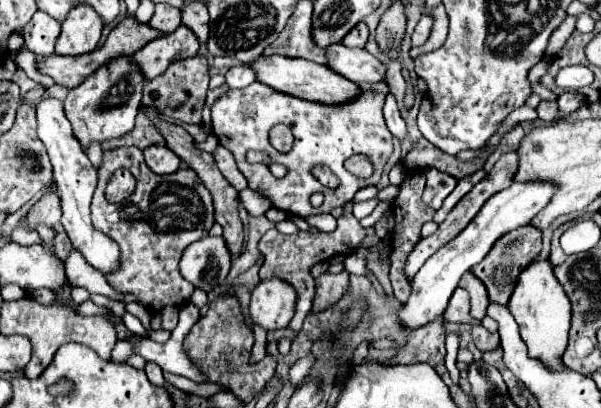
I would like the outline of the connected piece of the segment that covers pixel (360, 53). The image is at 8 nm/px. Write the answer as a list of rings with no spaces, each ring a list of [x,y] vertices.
[[[342,43],[328,47],[328,65],[354,83],[386,81],[386,67],[366,49],[350,49]]]

